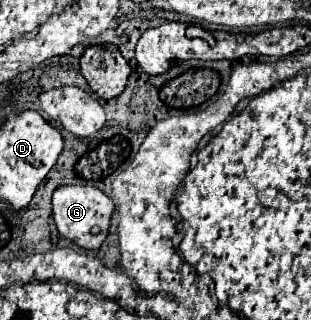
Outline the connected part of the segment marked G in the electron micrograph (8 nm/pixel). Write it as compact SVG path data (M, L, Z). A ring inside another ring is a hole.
M59 186L53 194L53 220L55 220L59 234L75 242L77 246L89 248L89 250L95 250L103 244L107 230L109 230L113 208L115 206L111 198L93 186ZM93 226L99 228L97 234L93 234Z

